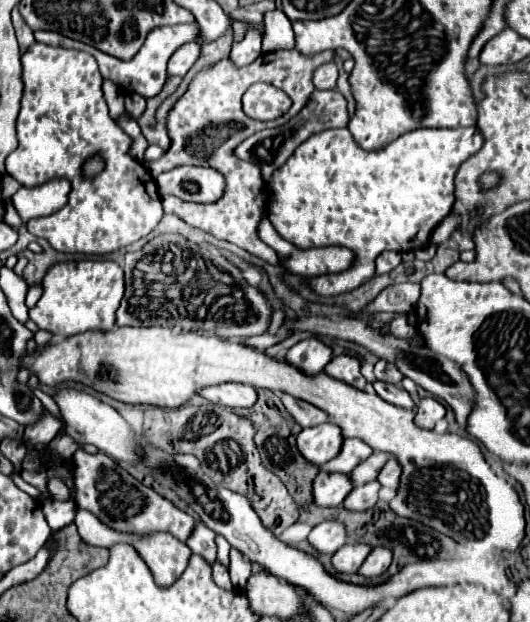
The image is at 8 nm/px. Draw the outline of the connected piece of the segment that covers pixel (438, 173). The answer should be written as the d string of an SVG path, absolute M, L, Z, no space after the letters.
M476 126L454 130L420 128L400 136L398 140L376 152L362 150L354 142L348 128L318 132L310 136L304 144L300 144L290 160L280 166L276 174L268 180L268 190L272 196L268 218L276 232L294 246L314 248L338 244L352 250L356 254L356 262L350 270L318 276L316 282L312 280L312 284L316 284L314 290L324 296L336 296L354 290L374 276L374 260L382 252L414 252L430 242L438 222L444 220L454 206L454 168L458 168L460 162L470 156L470 152L478 152L482 144L484 138Z

